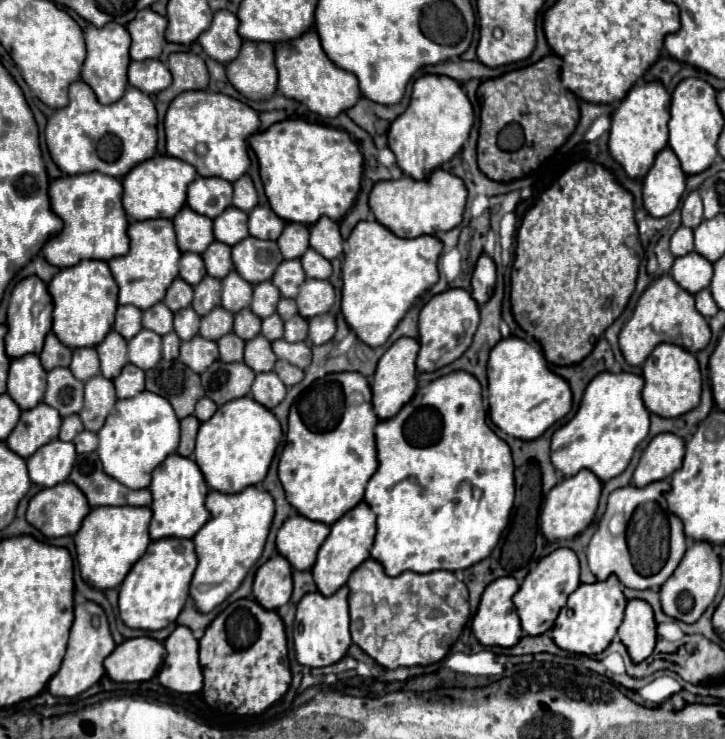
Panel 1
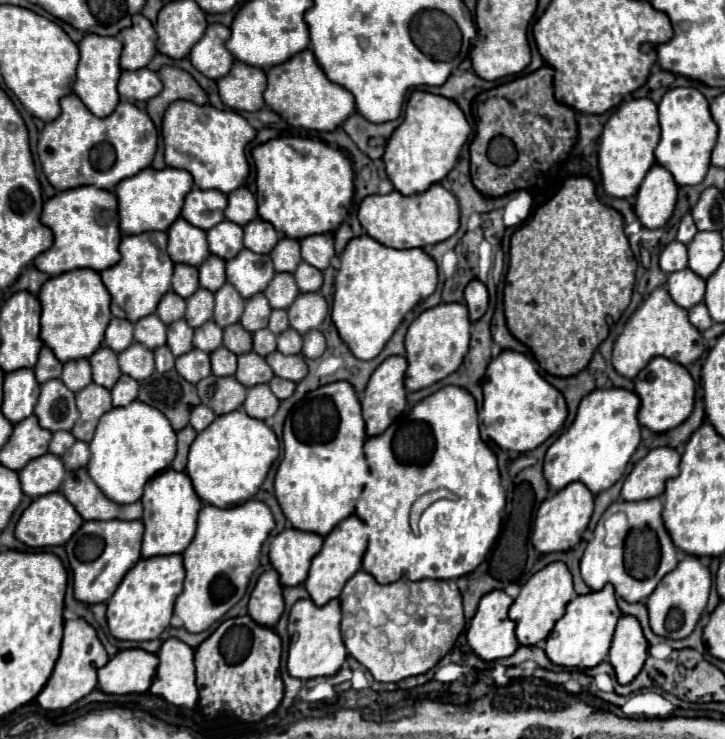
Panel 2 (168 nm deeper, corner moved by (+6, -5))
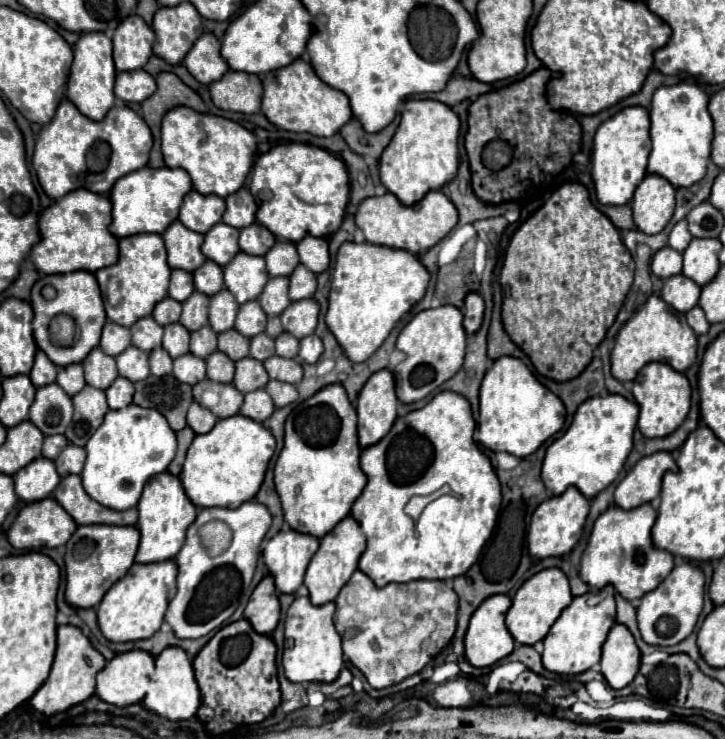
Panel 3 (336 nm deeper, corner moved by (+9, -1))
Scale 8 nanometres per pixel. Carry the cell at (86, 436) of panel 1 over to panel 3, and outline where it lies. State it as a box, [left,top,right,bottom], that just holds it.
[55,445,87,477]

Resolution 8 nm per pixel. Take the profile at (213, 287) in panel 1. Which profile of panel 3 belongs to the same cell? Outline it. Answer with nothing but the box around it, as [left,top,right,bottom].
[179,291,209,331]

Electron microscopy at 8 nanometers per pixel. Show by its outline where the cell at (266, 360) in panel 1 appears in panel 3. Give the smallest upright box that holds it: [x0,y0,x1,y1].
[233,357,269,393]

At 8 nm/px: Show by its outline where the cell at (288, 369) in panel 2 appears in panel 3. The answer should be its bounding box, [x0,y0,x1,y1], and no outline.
[263,355,303,383]

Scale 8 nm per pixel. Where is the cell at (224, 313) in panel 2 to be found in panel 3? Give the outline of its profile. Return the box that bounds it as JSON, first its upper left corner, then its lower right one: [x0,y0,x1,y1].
[209,289,239,333]

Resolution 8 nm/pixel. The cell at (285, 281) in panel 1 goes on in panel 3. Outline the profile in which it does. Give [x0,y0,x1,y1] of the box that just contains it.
[259,277,291,315]

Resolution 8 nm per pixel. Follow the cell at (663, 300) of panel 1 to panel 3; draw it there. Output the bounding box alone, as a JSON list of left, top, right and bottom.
[611,295,697,383]

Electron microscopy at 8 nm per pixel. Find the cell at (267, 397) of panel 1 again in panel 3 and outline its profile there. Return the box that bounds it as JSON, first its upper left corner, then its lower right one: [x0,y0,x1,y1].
[241,389,275,423]

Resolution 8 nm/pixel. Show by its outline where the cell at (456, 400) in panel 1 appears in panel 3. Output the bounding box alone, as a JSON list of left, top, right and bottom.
[351,391,502,587]

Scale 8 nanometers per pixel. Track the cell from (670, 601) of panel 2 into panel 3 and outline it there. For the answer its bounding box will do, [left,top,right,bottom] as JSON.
[637,561,705,645]

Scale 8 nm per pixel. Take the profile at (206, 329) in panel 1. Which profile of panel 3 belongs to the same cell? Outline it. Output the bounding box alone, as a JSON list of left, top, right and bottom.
[191,325,217,359]

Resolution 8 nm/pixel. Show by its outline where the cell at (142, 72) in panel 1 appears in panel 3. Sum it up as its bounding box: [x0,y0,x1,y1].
[115,69,157,103]

